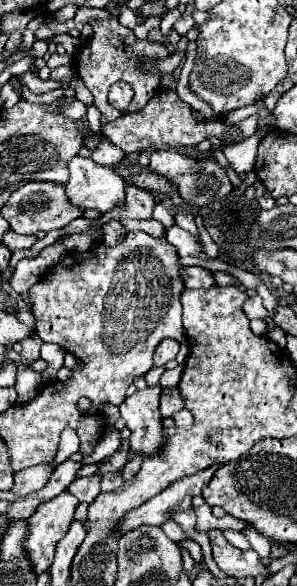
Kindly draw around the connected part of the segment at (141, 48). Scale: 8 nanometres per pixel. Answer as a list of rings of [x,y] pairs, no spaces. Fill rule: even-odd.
[[[109,17],[109,19],[93,19],[93,37],[91,41],[81,49],[81,53],[75,59],[75,69],[81,77],[81,81],[85,83],[85,87],[91,91],[93,95],[93,105],[101,111],[101,123],[107,121],[115,121],[119,119],[123,113],[133,113],[139,111],[147,105],[147,101],[151,101],[151,97],[155,95],[157,87],[159,87],[159,71],[145,71],[147,65],[159,63],[163,59],[167,59],[171,53],[165,45],[161,43],[153,43],[149,39],[137,39],[133,29],[123,27],[119,23],[117,17]],[[117,81],[127,81],[131,85],[131,89],[135,91],[127,111],[117,111],[109,101],[109,87]]]

